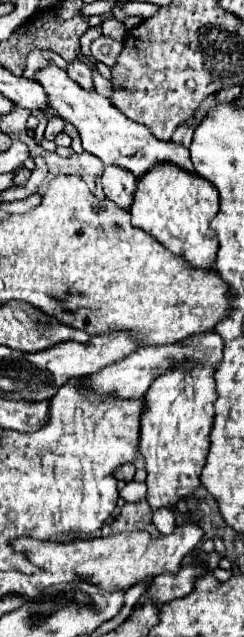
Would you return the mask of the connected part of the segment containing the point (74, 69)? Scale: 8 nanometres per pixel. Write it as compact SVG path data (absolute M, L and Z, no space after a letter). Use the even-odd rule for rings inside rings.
M71 61L69 67L67 67L67 73L71 75L71 79L75 79L75 83L79 83L81 87L93 87L93 81L91 81L91 69L85 61Z

